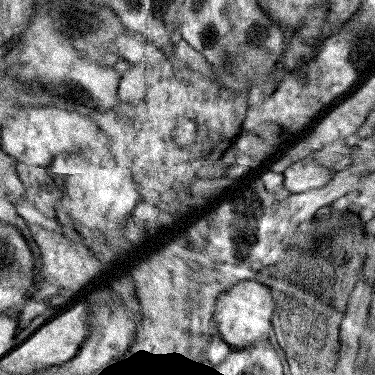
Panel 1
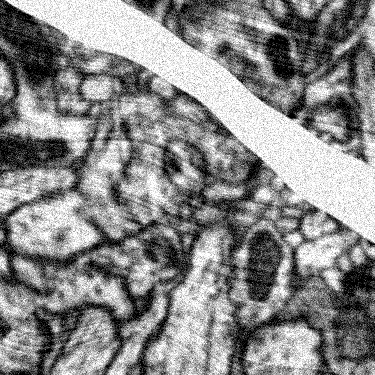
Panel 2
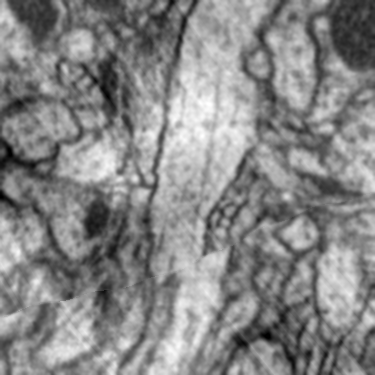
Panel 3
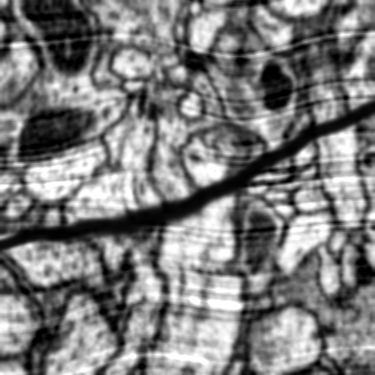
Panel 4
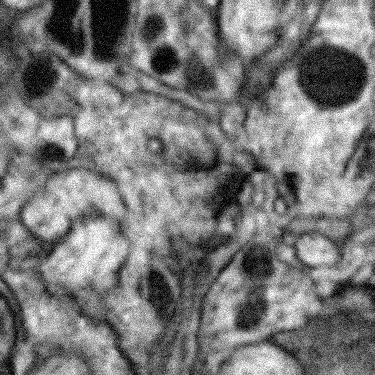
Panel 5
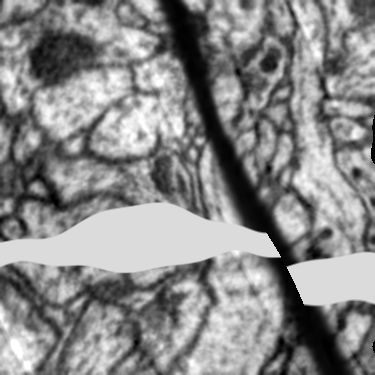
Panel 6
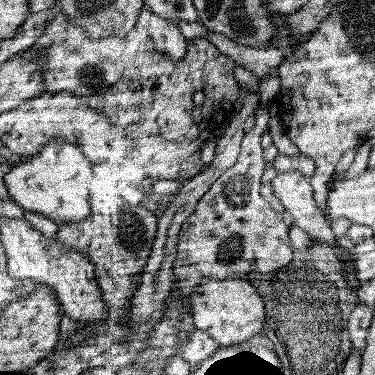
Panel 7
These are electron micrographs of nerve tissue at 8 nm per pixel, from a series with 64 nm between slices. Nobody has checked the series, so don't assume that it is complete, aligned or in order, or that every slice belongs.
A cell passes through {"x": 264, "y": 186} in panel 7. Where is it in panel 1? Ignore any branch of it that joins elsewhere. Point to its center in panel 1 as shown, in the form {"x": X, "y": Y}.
{"x": 274, "y": 182}

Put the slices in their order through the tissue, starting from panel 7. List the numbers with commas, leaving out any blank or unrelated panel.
7, 5, 1, 2, 4, 6, 3

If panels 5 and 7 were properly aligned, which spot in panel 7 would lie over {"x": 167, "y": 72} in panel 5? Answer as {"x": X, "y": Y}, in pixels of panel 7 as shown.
{"x": 216, "y": 20}

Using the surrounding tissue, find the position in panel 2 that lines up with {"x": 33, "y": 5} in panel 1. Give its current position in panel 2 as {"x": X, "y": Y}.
{"x": 23, "y": 72}

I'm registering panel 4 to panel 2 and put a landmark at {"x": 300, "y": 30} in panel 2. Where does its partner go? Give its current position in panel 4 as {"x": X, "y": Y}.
{"x": 297, "y": 46}

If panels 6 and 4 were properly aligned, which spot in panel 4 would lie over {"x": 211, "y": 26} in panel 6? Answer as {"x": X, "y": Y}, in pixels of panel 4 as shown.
{"x": 213, "y": 64}

